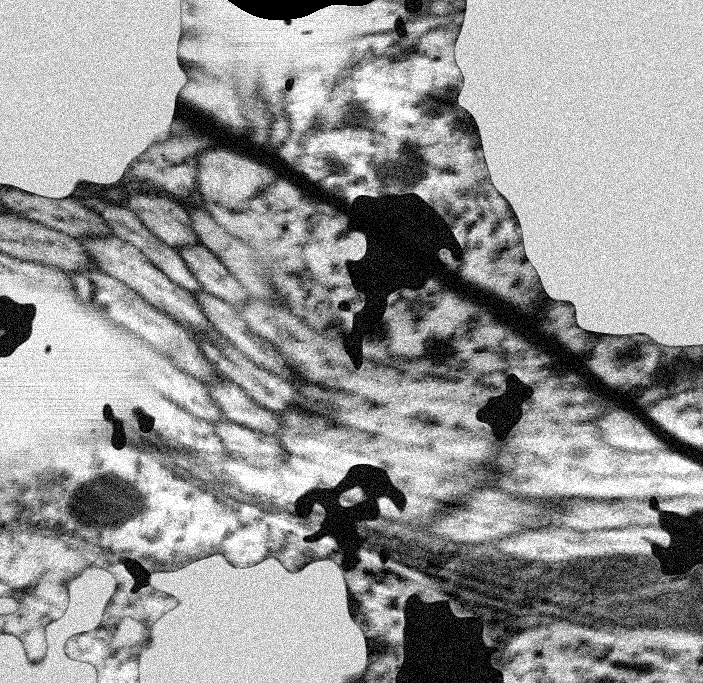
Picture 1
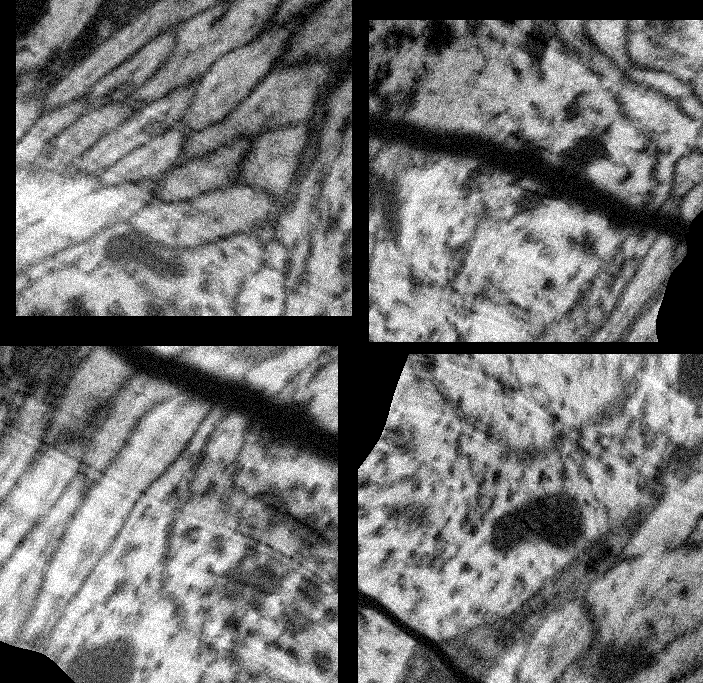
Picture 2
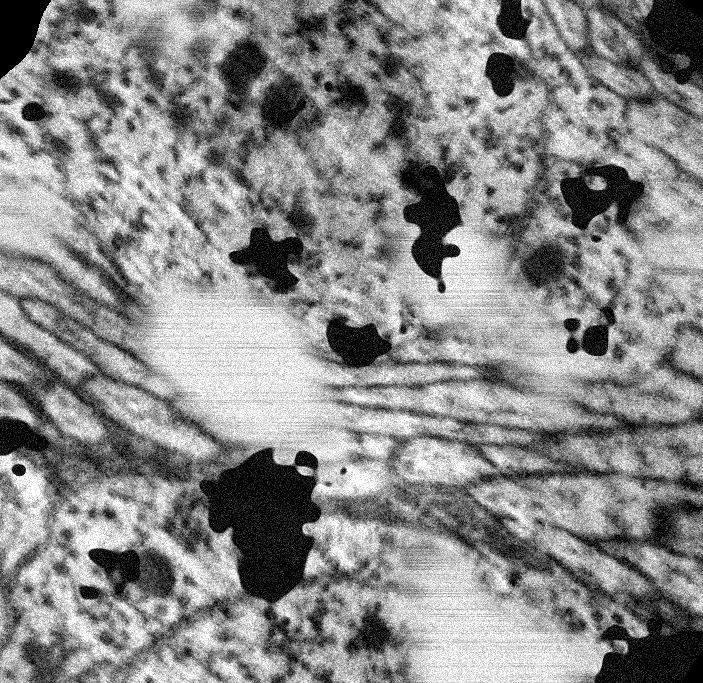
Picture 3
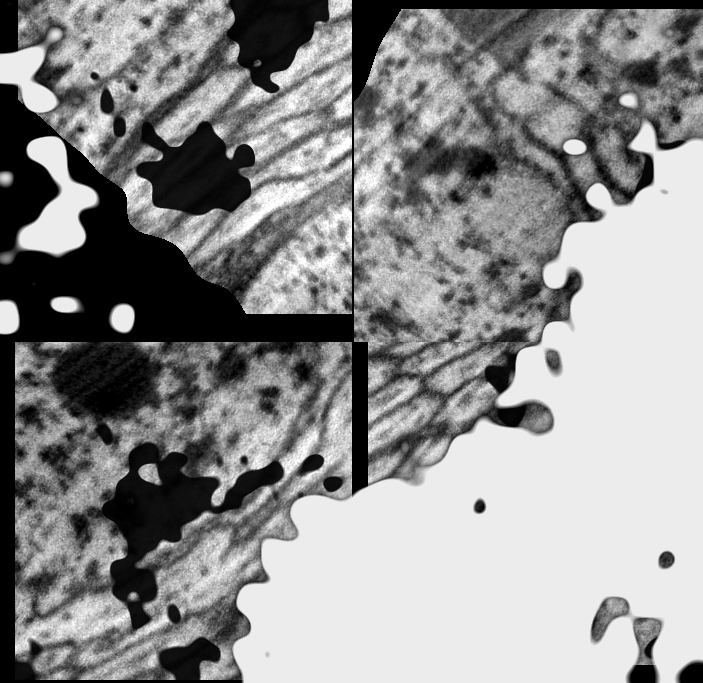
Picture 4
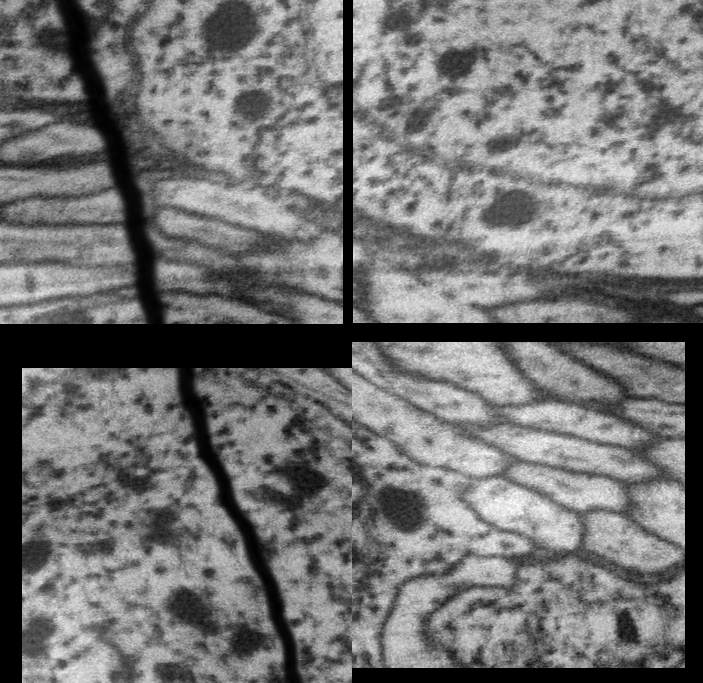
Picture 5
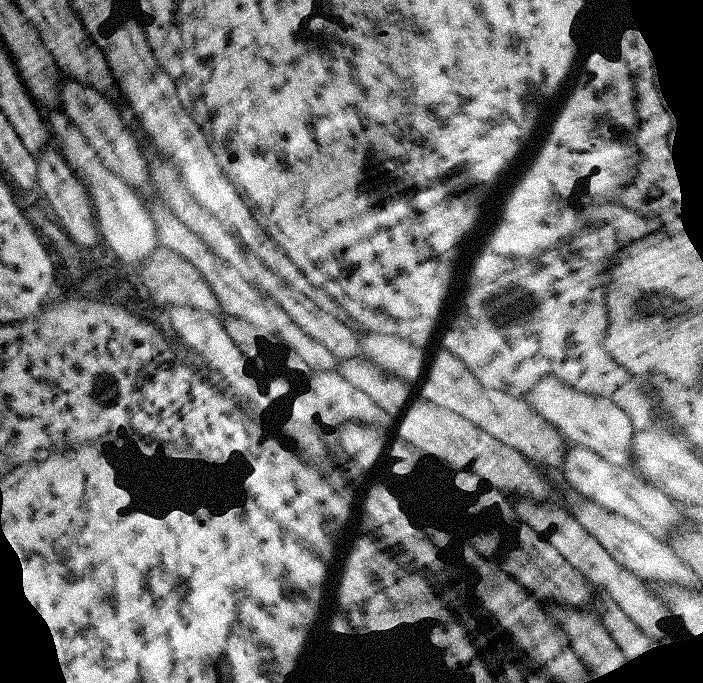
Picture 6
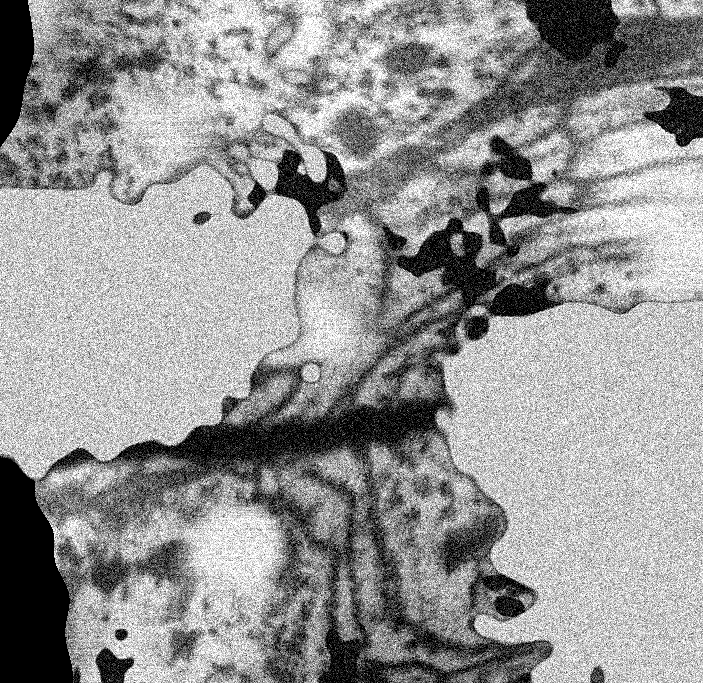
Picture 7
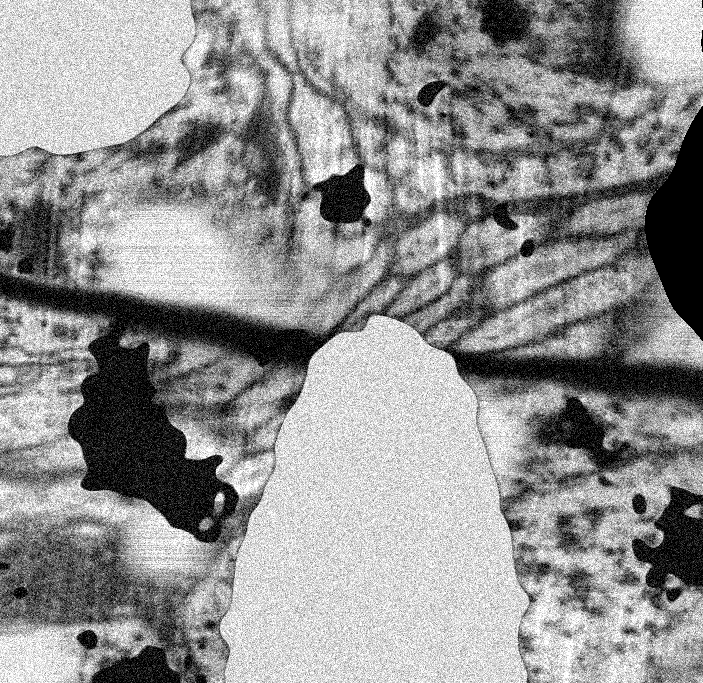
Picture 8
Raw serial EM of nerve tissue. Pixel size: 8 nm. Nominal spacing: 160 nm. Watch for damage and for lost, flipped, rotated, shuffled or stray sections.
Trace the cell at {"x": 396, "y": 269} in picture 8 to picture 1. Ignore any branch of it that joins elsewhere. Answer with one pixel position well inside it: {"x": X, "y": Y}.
{"x": 169, "y": 221}

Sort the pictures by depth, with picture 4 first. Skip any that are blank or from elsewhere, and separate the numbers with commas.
4, 8, 1, 2, 7, 5, 6, 3

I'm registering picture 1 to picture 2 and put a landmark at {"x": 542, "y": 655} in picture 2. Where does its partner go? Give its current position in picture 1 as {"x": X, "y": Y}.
{"x": 424, "y": 510}

